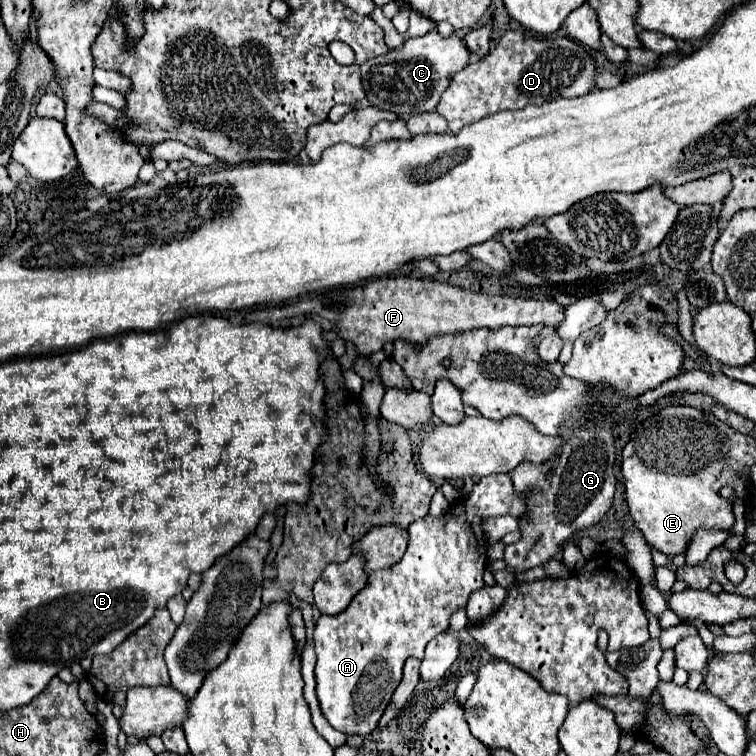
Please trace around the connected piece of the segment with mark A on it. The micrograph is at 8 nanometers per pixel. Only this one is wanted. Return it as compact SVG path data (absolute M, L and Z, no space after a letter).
M490 474L490 476L480 478L480 482L474 484L472 494L470 494L468 498L456 502L446 514L442 514L442 516L438 516L438 518L426 514L426 516L420 518L418 522L410 524L410 528L408 528L408 548L406 548L406 554L402 556L402 560L400 560L398 564L390 566L390 568L382 568L382 570L376 570L376 572L368 574L366 586L352 598L350 606L348 606L344 612L340 612L340 614L336 614L336 616L320 616L320 618L318 618L316 630L314 630L314 650L316 650L316 658L318 658L318 660L316 660L316 670L314 670L314 672L316 672L316 694L318 694L318 702L320 702L320 708L322 708L324 716L326 716L326 720L328 720L336 730L340 730L340 732L344 732L344 734L360 734L360 736L364 736L364 734L370 734L370 732L376 728L376 724L378 724L378 720L380 720L384 708L388 706L388 702L390 702L394 690L398 688L398 684L400 684L400 680L402 680L402 668L404 668L406 658L410 658L410 656L422 658L426 644L428 644L434 636L446 632L448 620L450 620L452 612L456 612L456 610L460 610L460 608L466 608L466 602L468 602L470 594L476 592L476 590L480 590L480 588L484 588L482 576L484 576L488 558L486 558L486 538L484 538L484 532L482 532L482 522L484 522L486 518L500 516L500 514L510 514L510 516L522 518L526 512L528 512L526 496L524 496L524 494L518 494L518 492L514 490L512 478L510 478L508 474Z

